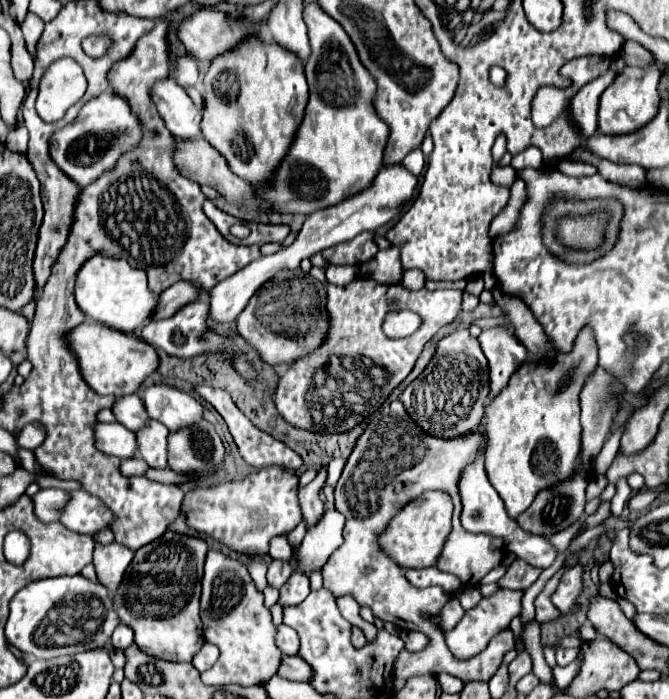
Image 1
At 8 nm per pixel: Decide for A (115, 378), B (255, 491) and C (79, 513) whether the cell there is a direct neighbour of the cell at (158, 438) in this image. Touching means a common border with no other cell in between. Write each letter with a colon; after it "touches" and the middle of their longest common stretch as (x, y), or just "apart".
A: apart
B: apart
C: apart

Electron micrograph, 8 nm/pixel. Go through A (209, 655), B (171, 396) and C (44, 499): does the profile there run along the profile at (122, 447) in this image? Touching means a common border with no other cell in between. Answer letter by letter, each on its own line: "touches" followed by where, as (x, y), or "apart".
A: apart
B: apart
C: apart

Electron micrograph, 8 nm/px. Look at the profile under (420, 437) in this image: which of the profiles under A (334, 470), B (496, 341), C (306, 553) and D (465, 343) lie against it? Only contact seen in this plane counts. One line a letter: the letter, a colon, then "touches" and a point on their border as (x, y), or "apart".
A: touches (341, 473)
B: touches (510, 377)
C: touches (343, 536)
D: touches (438, 435)

